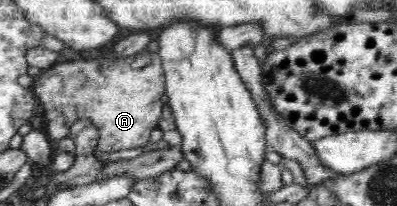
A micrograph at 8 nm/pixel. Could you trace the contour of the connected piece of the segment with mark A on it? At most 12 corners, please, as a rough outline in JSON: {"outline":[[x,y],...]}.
{"outline":[[155,53],[60,61],[33,91],[56,144],[141,149],[166,93]]}

